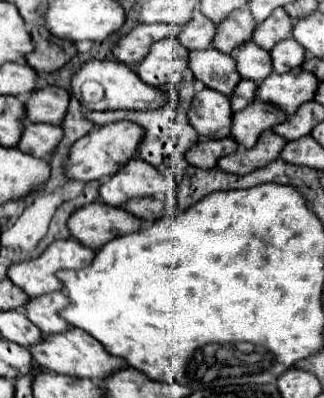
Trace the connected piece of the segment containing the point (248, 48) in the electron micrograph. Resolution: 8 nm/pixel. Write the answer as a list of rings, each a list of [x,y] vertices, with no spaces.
[[[252,41],[242,43],[242,47],[236,47],[232,51],[232,59],[236,61],[238,73],[242,79],[250,79],[254,83],[262,81],[266,75],[272,73],[272,63],[268,51],[260,49]]]

